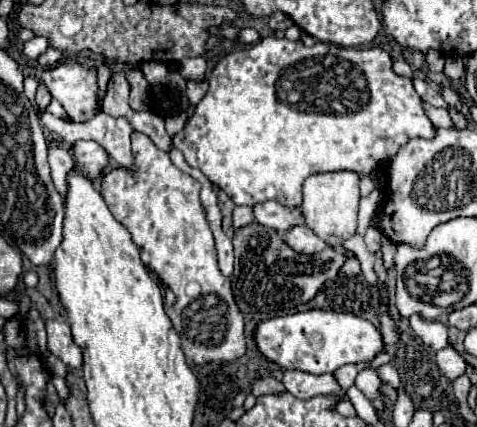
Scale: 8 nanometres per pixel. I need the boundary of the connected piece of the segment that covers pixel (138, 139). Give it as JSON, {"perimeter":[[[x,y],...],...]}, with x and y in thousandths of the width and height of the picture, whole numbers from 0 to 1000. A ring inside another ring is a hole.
{"perimeter":[[[281,309],[277,356],[281,356],[281,398],[256,398],[256,389],[222,398],[210,422],[210,450],[239,511],[268,534],[277,562],[298,581],[302,618],[319,637],[327,637],[331,651],[348,670],[356,670],[361,684],[369,689],[365,717],[352,721],[352,745],[361,749],[369,778],[382,792],[390,843],[407,852],[436,852],[449,843],[486,848],[516,824],[512,749],[491,707],[482,651],[465,646],[457,632],[449,553],[419,473],[419,426],[373,398],[356,379],[352,361],[344,351],[331,351],[306,314]]]}

